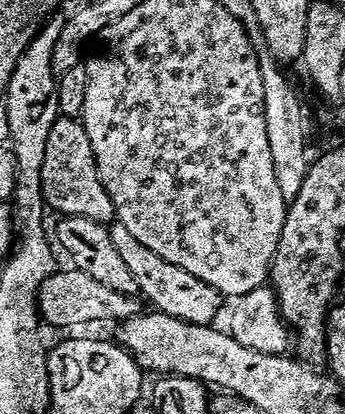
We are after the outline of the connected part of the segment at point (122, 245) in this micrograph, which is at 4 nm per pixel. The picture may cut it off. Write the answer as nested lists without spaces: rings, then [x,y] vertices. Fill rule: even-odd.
[[[116,224],[113,227],[110,230],[112,246],[122,258],[122,264],[126,264],[126,268],[130,270],[135,289],[144,293],[149,307],[199,326],[209,325],[215,319],[222,305],[222,296],[216,290],[194,276],[190,276],[185,270],[162,260],[142,244],[138,244],[138,240],[134,240],[134,236],[130,236],[130,232],[126,232],[124,226]]]

